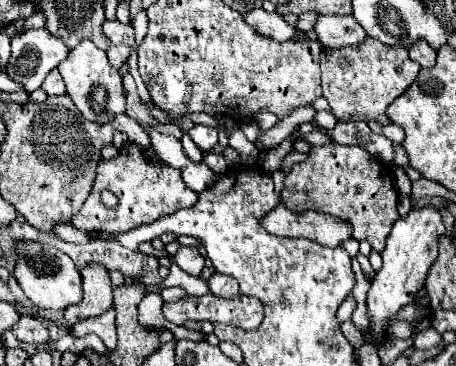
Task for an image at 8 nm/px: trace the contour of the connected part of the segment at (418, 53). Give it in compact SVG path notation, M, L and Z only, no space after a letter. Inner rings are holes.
M415 41L411 47L409 47L409 57L413 61L417 61L421 67L433 67L435 65L435 57L437 57L437 51L431 49L427 45L427 41Z

